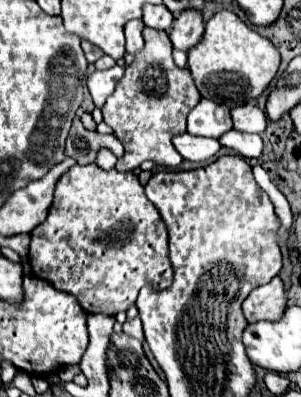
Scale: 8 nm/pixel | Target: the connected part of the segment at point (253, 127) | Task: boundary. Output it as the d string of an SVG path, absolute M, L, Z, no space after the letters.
M255 100L247 102L241 107L235 107L231 111L231 117L233 117L233 127L237 131L247 131L247 133L263 133L265 131L267 117L257 107Z

